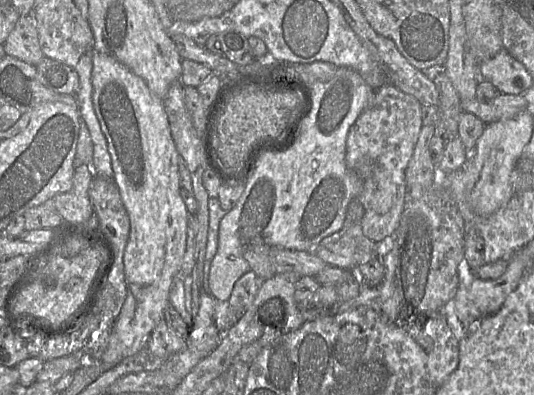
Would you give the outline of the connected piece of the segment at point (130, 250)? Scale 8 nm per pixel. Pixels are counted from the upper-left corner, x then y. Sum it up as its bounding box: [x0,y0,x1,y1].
[86,50,189,367]

